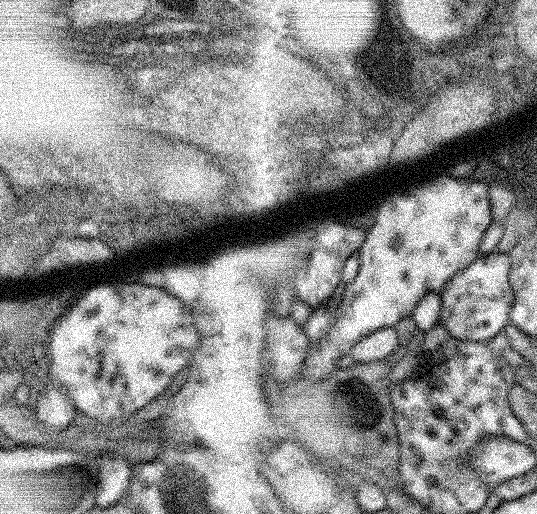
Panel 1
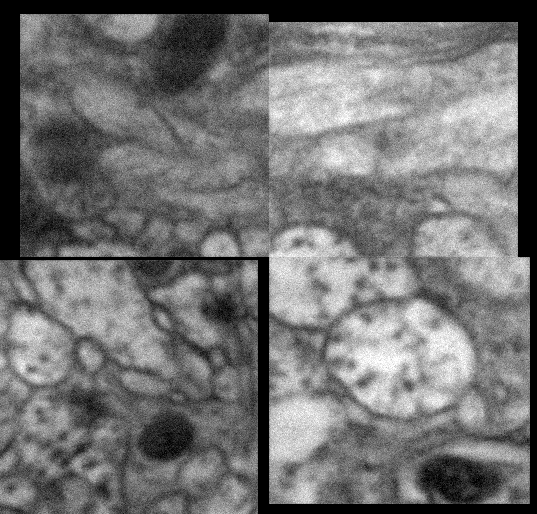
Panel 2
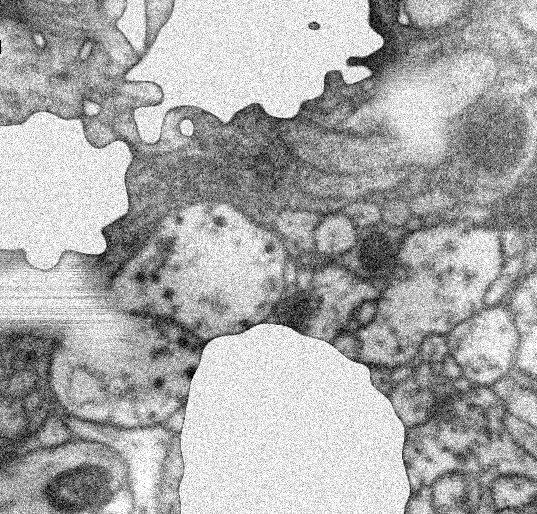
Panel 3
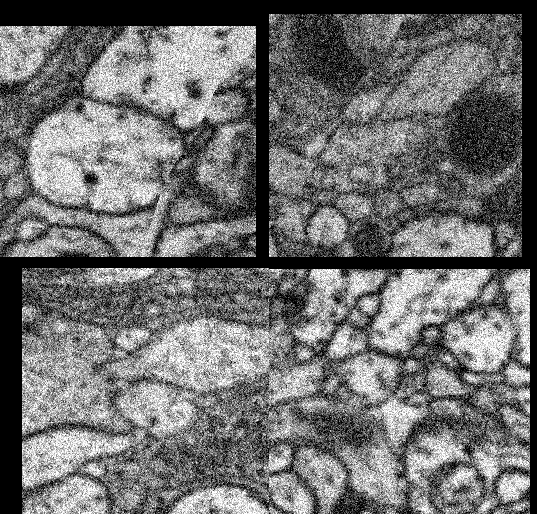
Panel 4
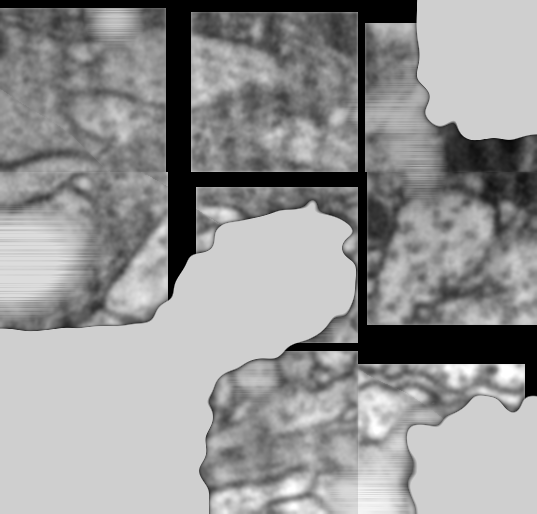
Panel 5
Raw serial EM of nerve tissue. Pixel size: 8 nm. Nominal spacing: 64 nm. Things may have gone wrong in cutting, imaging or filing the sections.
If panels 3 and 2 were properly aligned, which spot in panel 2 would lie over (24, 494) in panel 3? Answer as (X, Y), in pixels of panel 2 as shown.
(505, 484)

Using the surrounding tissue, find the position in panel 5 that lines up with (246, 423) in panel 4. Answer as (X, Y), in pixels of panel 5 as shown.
(232, 140)

